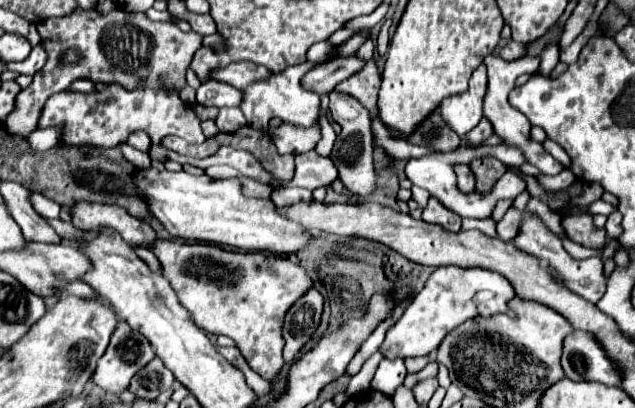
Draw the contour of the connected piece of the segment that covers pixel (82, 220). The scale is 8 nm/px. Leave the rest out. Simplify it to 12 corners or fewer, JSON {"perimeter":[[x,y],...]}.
{"perimeter":[[77,203],[73,225],[97,235],[113,229],[133,249],[157,233],[123,207]]}

